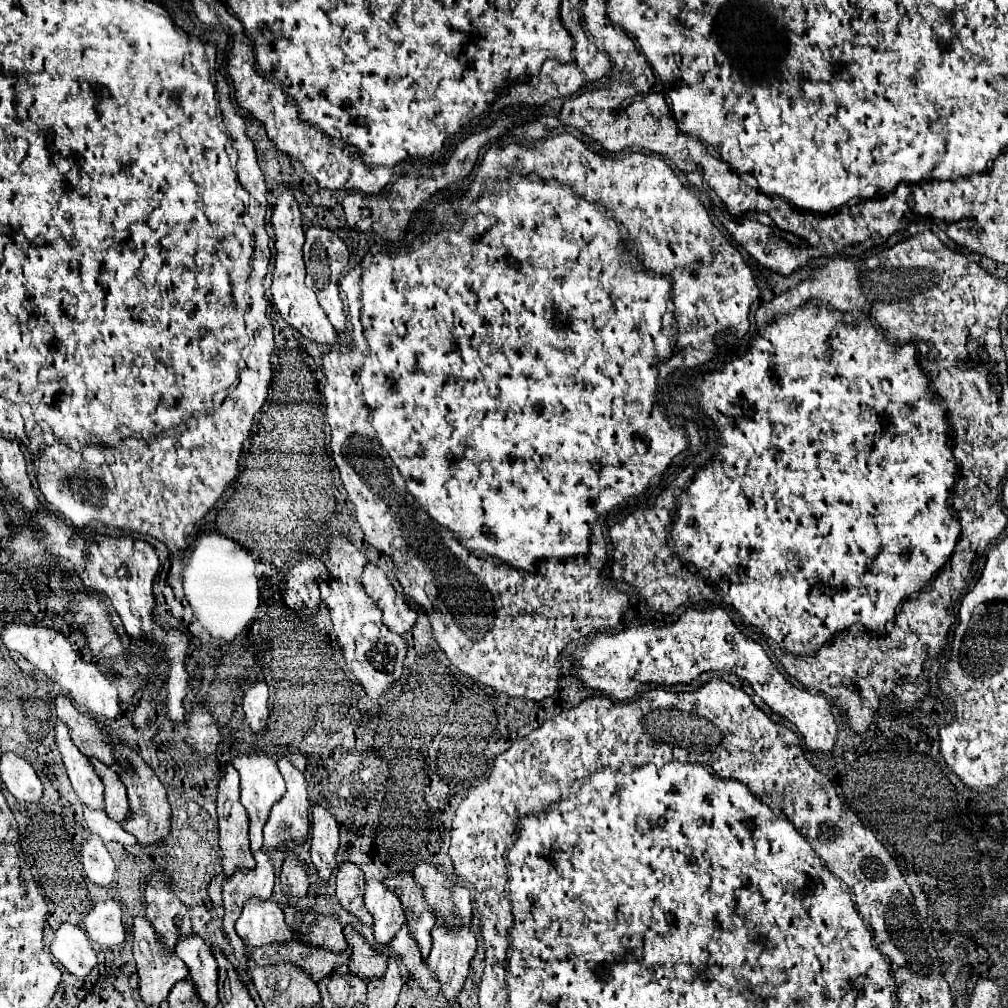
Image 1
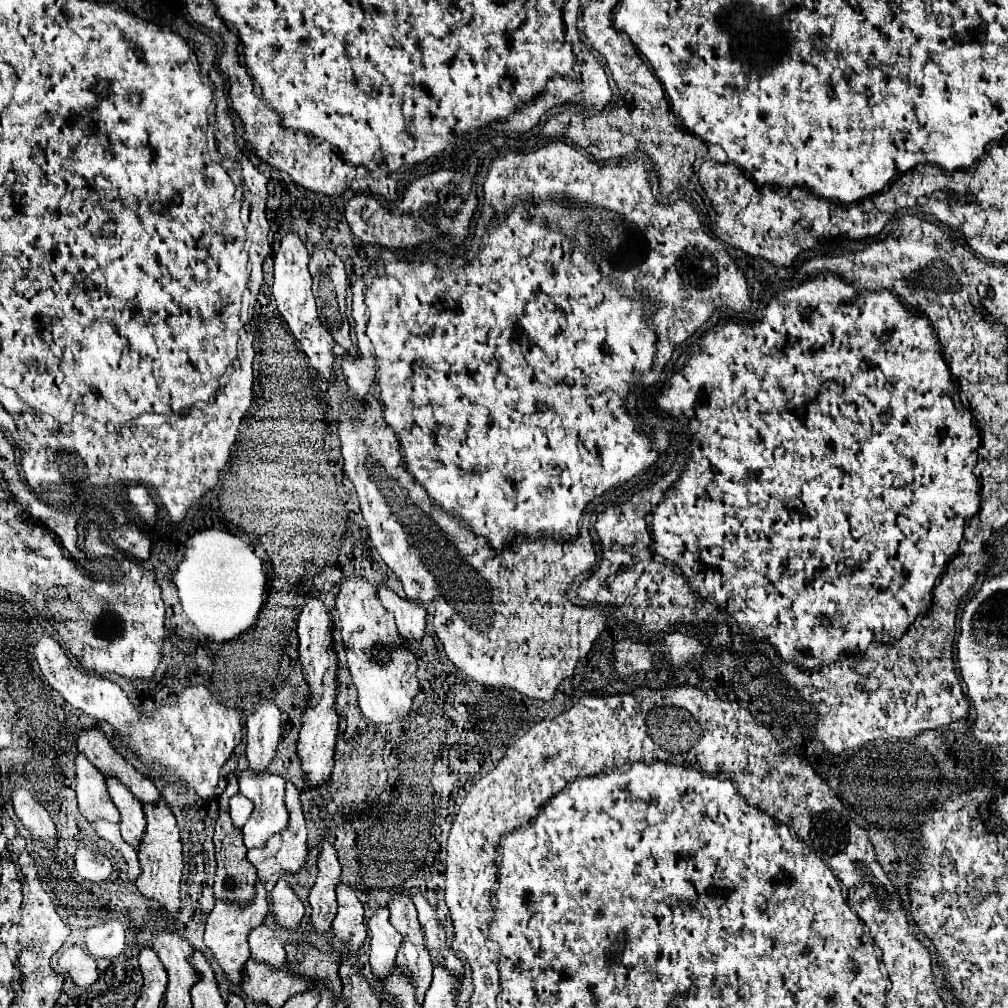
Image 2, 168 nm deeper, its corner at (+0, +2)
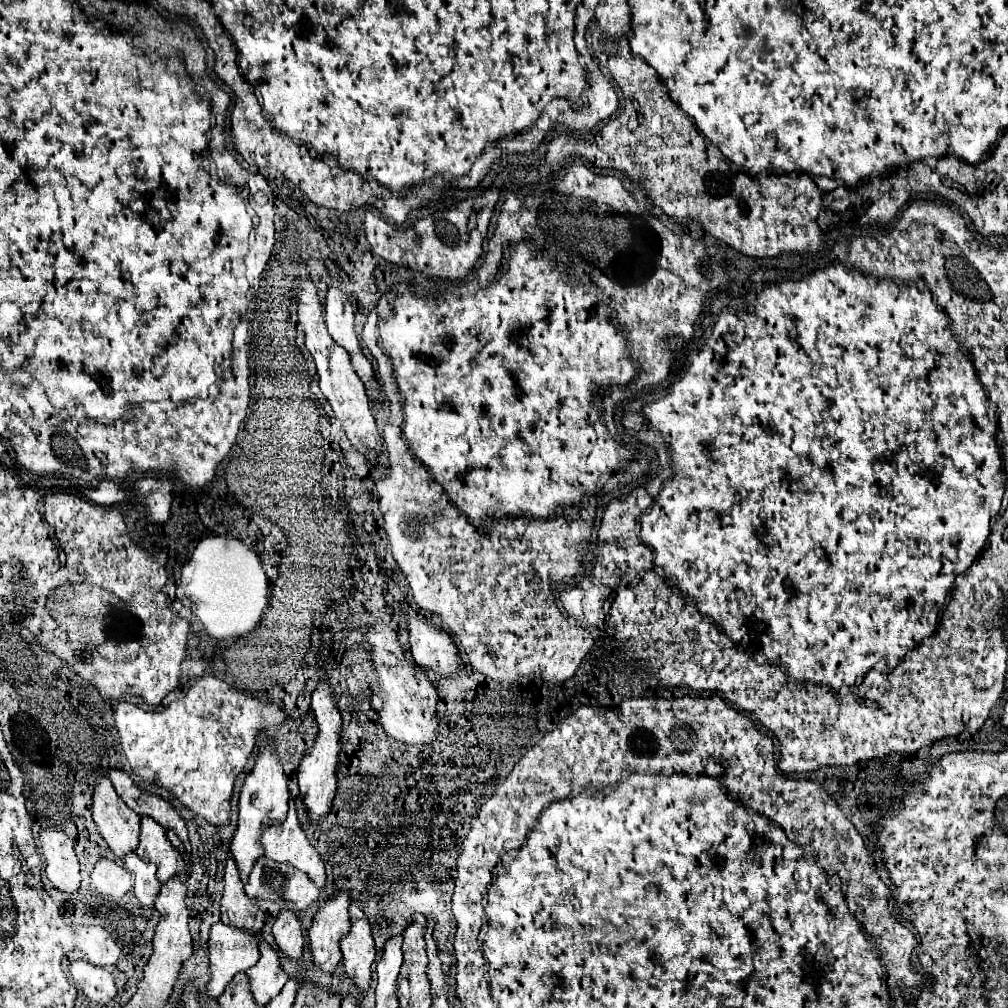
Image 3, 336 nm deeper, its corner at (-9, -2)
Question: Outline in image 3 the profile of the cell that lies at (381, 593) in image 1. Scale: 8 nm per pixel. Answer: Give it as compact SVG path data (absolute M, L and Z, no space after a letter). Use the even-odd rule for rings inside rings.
M410 620L410 650L418 666L426 670L434 670L444 678L450 678L460 670L458 648L452 638L428 624L428 620Z

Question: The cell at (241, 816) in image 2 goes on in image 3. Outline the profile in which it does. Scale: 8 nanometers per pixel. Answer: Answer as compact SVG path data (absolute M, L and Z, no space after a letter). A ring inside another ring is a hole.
M264 744L262 750L258 752L254 770L246 776L246 782L242 786L238 830L230 842L230 854L238 866L242 884L248 882L248 874L252 872L254 862L264 854L264 848L260 844L260 830L274 822L284 822L284 818L288 814L288 800L290 800L290 794L288 794L286 778L282 774L282 764L280 764L278 756L274 754L274 750L270 748L270 744Z

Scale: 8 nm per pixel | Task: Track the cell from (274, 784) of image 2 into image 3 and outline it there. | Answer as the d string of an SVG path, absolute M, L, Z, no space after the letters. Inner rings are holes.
M290 800L288 818L284 824L272 824L262 830L262 846L266 852L266 858L272 858L276 862L290 864L302 872L306 872L312 882L324 890L326 886L326 872L324 862L316 854L314 846L308 844L308 838L300 826L294 800Z

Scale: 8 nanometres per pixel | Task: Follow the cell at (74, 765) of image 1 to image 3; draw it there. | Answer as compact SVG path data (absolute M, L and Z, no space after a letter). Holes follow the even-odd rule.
M100 778L94 790L94 804L92 804L94 822L108 842L110 850L124 858L138 848L138 834L140 834L140 816L126 806L126 802L116 794L110 778Z

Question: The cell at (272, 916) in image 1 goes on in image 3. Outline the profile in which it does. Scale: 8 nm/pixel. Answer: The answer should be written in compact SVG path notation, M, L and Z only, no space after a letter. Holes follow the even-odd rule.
M264 940L258 944L260 960L246 970L250 980L250 992L258 1006L266 1006L274 996L280 994L282 986L288 980L288 974L280 966L278 952Z

